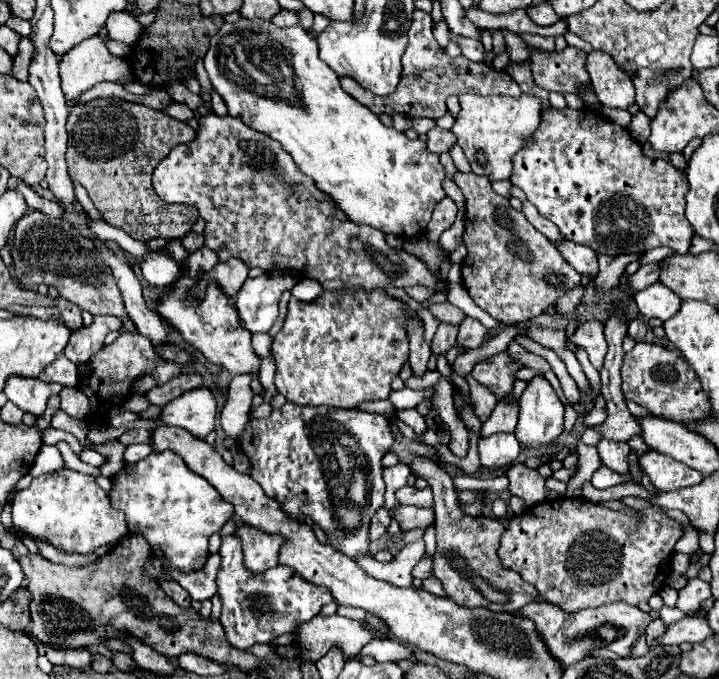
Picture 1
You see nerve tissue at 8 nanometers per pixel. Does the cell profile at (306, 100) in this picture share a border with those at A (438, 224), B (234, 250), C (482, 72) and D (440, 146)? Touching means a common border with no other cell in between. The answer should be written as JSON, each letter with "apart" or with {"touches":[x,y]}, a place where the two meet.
{"A":{"touches":[432,212]},"B":{"touches":[306,174]},"C":{"touches":[355,98]},"D":{"touches":[428,149]}}

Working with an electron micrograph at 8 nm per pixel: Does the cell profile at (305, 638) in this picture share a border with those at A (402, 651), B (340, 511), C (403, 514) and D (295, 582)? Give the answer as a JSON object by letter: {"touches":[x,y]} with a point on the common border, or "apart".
{"A":{"touches":[359,650]},"B":"apart","C":"apart","D":{"touches":[306,621]}}

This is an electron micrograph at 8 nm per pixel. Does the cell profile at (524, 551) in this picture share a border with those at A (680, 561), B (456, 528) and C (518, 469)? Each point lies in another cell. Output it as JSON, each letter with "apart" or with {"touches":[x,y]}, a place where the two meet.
{"A":{"touches":[669,562]},"B":{"touches":[517,571]},"C":{"touches":[537,503]}}

